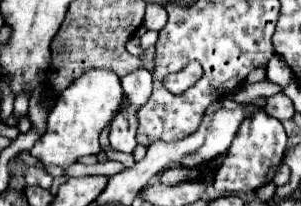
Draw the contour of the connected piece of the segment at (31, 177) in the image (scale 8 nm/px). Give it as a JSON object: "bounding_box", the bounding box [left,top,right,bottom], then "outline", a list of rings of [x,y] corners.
{"bounding_box":[26,167,52,189],"outline":[[[30,167],[30,169],[26,171],[26,183],[28,183],[28,185],[34,185],[34,187],[50,189],[52,177],[50,177],[44,169],[40,169],[40,167]]]}

